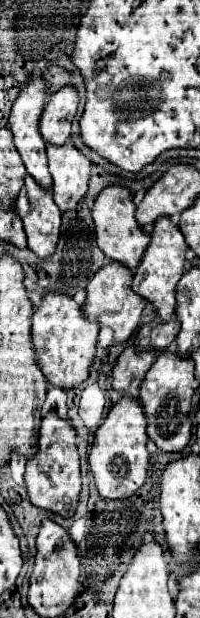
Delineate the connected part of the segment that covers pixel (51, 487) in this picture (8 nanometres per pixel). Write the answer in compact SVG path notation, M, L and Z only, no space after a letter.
M56 410L48 412L42 418L42 426L38 430L38 452L26 462L24 480L26 480L30 502L34 506L58 512L62 516L74 514L80 486L82 486L80 460L76 450L76 430L72 426L72 420L60 418Z

